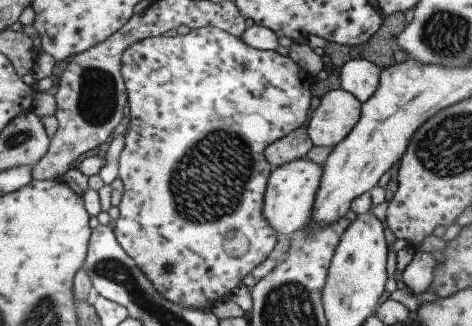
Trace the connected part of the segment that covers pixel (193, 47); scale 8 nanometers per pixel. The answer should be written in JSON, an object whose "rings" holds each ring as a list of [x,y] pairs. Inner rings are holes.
{"rings":[[[210,26],[193,29],[187,35],[175,37],[151,37],[131,45],[122,58],[122,73],[128,90],[130,123],[125,133],[125,148],[120,156],[120,178],[124,185],[124,197],[119,206],[120,216],[113,224],[117,240],[137,263],[142,273],[153,281],[155,289],[169,299],[187,309],[209,309],[217,302],[230,299],[232,292],[239,288],[243,279],[259,267],[275,249],[279,233],[271,227],[264,215],[264,200],[268,192],[269,179],[274,170],[265,158],[265,151],[281,139],[288,137],[298,128],[305,126],[313,101],[313,81],[315,75],[307,73],[295,59],[283,57],[272,50],[257,50],[242,38],[235,37],[223,29]]]}

